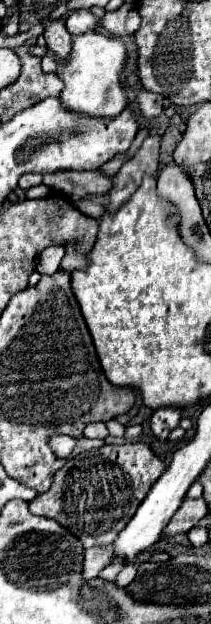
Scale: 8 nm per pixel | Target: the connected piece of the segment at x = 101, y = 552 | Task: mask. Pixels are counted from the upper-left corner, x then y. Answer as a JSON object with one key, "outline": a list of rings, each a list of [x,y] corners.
{"outline":[[[111,545],[107,547],[91,547],[85,551],[85,557],[83,557],[83,575],[87,579],[93,579],[97,577],[97,573],[111,563],[111,557],[113,557],[113,551],[111,551]]]}

